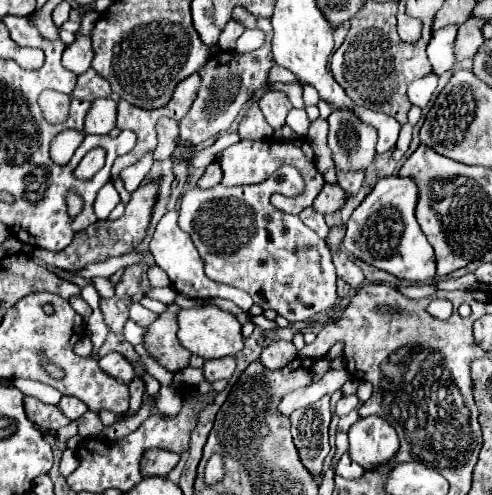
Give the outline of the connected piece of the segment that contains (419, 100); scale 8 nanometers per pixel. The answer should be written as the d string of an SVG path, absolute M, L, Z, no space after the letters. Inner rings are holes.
M434 72L428 74L428 76L424 76L424 78L420 78L420 80L414 80L414 82L410 84L410 88L408 88L408 98L410 98L410 102L416 104L416 106L420 106L420 108L424 108L424 106L428 104L430 96L432 96L434 90L436 90L436 84L438 84L436 80L438 80L438 78L436 78Z

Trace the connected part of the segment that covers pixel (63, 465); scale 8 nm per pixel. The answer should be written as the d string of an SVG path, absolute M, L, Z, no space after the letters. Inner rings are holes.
M66 448L62 454L62 460L60 460L60 476L68 476L76 466L78 466L78 458L76 458L74 450Z

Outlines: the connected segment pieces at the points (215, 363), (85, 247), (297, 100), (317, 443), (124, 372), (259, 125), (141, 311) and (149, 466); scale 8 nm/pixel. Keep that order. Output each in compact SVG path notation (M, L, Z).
M220 358L220 360L208 360L204 364L204 380L214 382L218 378L230 378L236 370L236 360L234 358Z
M148 182L148 184L142 184L130 198L130 202L126 204L126 212L122 218L110 222L110 224L100 224L96 222L94 226L90 226L88 230L82 230L80 234L76 234L72 246L64 248L62 252L50 252L50 250L44 250L44 248L36 248L34 250L34 256L38 260L42 260L44 264L48 266L54 266L54 268L62 268L62 270L80 270L84 268L86 264L90 262L104 262L112 256L124 256L124 254L130 254L134 248L140 246L140 242L146 238L146 232L148 232L148 226L150 226L150 220L152 220L152 212L154 212L154 206L156 206L156 198L160 194L160 186L158 182Z
M276 82L276 84L270 84L268 90L282 90L290 102L294 102L294 108L304 108L304 100L302 100L302 84L294 82L294 84L282 84L282 82Z
M325 395L312 406L296 410L292 420L294 446L304 462L304 468L318 478L322 474L324 458L330 451L329 425L332 419L330 395Z
M108 352L104 358L98 360L98 364L106 374L110 374L116 380L122 380L124 384L128 384L134 378L132 364L120 352Z
M254 102L250 106L250 110L242 116L240 124L238 124L238 134L241 139L248 140L265 140L273 136L274 130L266 123L264 114L258 106L258 102Z
M133 302L129 309L129 317L139 326L146 328L157 318L157 315L139 302Z
M148 450L142 458L142 476L166 478L170 470L180 462L180 456L168 450Z

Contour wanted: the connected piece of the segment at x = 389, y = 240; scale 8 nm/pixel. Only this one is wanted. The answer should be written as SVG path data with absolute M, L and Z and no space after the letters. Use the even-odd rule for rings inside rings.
M388 176L378 180L378 184L368 192L362 204L348 218L348 230L344 236L344 250L354 254L358 260L394 274L402 280L424 282L432 280L436 274L434 250L426 240L424 232L416 224L414 206L418 200L416 184L410 178Z

